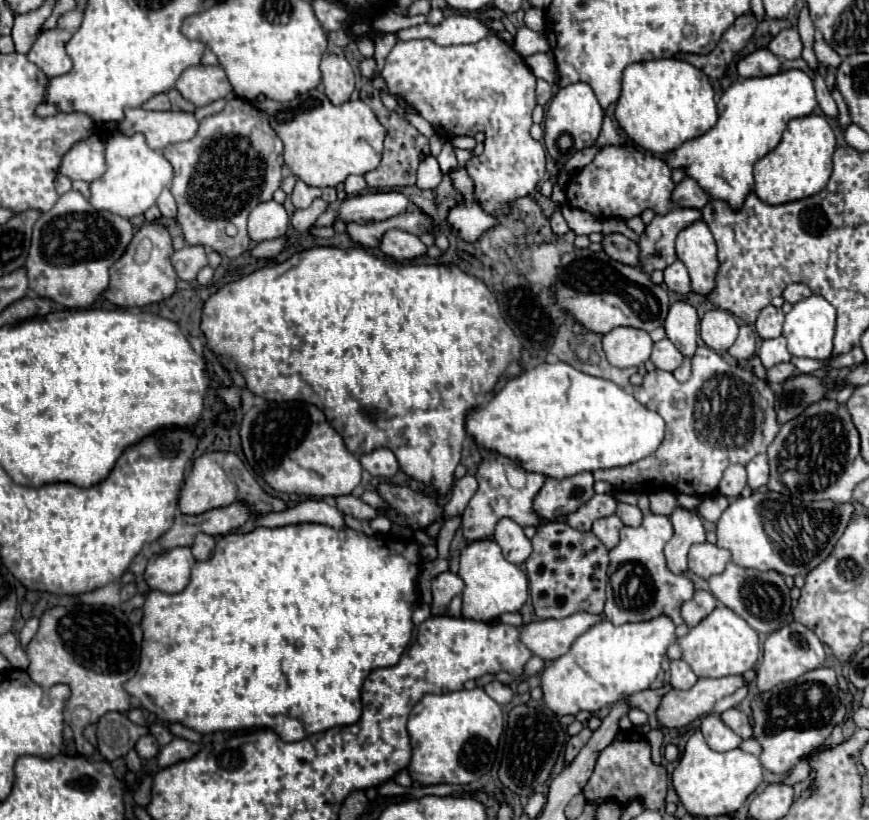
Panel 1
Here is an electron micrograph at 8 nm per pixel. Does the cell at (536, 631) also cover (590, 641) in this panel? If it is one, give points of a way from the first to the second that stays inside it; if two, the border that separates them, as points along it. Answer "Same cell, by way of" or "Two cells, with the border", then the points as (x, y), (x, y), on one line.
Two cells, with the border (546, 663), (566, 654), (573, 645), (573, 642), (581, 634), (585, 634), (589, 628), (602, 622), (604, 619)

